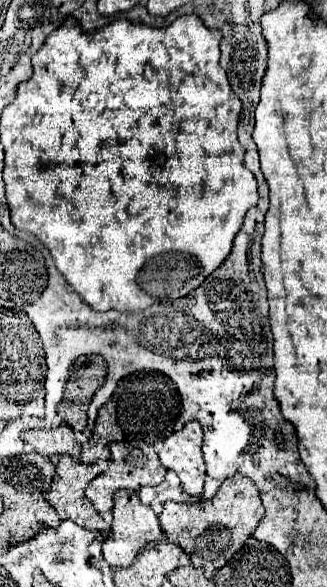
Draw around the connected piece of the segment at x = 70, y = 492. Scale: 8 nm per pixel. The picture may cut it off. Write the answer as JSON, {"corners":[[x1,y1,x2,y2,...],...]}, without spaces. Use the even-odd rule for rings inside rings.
{"corners":[[61,456,57,464,57,472,51,482,51,490,47,492,45,500,57,510,61,518,71,518,79,526,87,526,87,528,93,528,97,524,101,524,103,528,103,518,85,498,87,484,99,472,101,472,99,464,83,464,73,460,71,456],[93,518,101,522,93,524]]}

